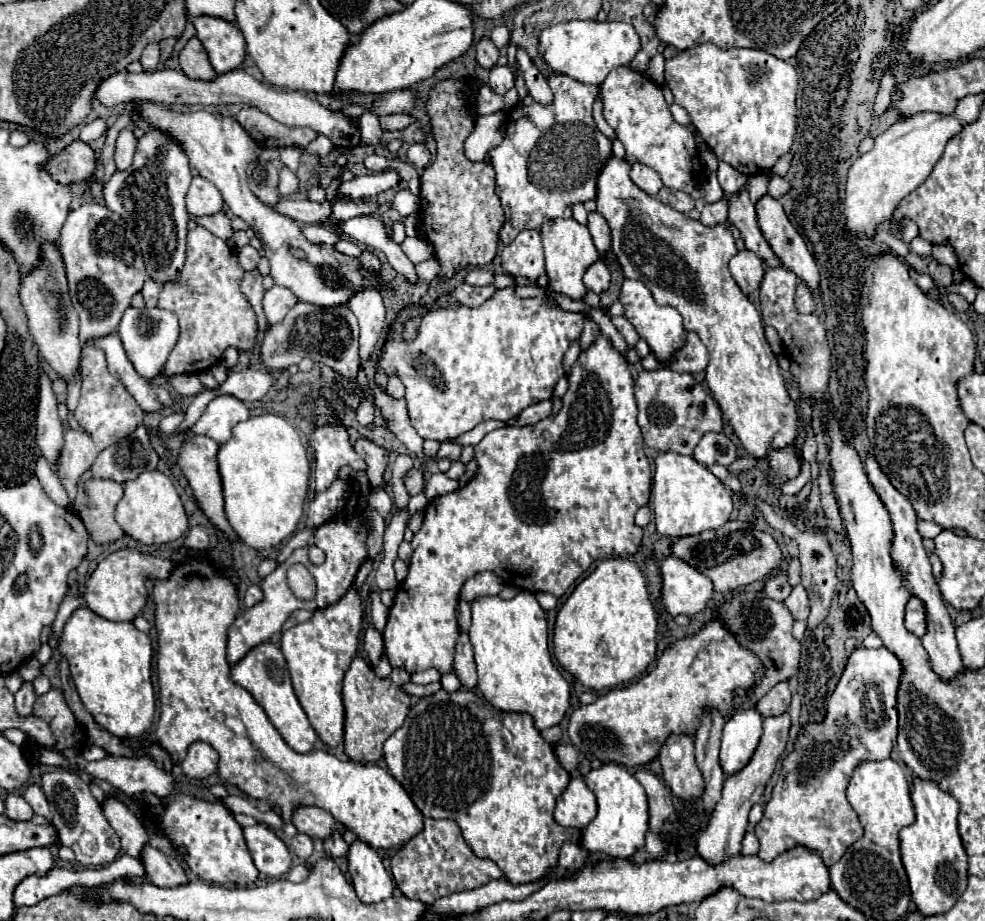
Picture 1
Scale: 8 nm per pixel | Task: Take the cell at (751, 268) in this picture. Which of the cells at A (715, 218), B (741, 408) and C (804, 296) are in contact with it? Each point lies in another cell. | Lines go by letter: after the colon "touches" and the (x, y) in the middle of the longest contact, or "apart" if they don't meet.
A: apart
B: touches (732, 277)
C: apart

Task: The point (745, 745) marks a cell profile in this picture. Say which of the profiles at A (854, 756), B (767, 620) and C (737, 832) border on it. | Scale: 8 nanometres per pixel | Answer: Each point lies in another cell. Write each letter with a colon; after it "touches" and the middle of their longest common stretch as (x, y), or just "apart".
A: apart
B: touches (745, 707)
C: touches (752, 753)

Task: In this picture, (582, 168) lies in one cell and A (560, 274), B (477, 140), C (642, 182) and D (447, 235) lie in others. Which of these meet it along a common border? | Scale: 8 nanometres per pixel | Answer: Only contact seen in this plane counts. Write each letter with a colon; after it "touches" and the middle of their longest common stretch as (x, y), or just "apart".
A: touches (553, 219)
B: touches (502, 139)
C: apart
D: touches (499, 198)

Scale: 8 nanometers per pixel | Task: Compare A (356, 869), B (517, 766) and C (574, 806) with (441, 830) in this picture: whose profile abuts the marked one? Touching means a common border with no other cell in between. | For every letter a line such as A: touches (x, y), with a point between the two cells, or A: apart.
A: touches (392, 879)
B: touches (467, 842)
C: apart

